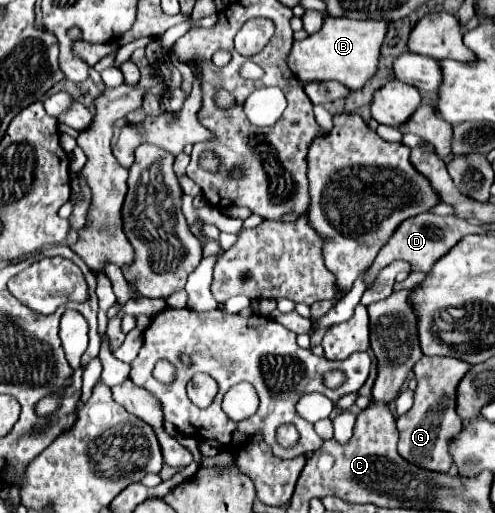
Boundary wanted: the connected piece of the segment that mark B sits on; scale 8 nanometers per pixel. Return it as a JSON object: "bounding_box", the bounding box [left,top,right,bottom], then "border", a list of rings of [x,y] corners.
{"bounding_box":[288,17,386,89],"border":[[[326,17],[320,31],[308,35],[302,41],[294,41],[288,53],[288,67],[300,83],[308,81],[338,81],[348,89],[360,89],[374,73],[378,65],[380,45],[384,41],[386,21],[356,21]]]}

